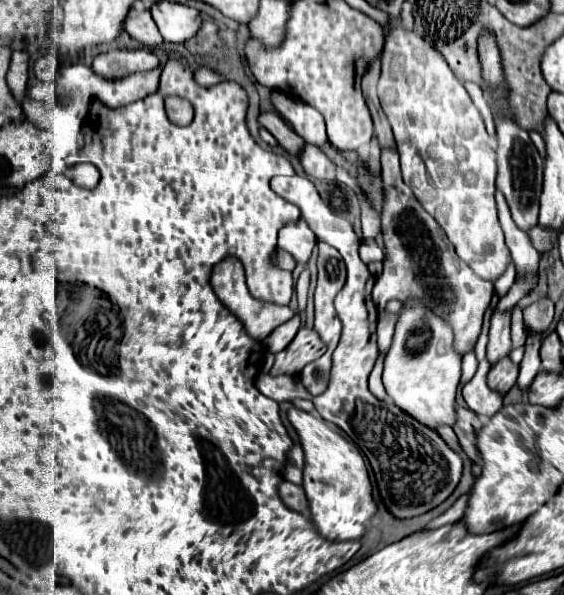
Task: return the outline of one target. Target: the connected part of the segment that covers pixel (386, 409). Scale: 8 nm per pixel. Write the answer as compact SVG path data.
M278 176L272 180L270 186L276 194L280 194L282 198L286 198L288 202L300 208L302 218L306 216L306 222L318 240L334 246L342 254L346 262L348 278L344 288L338 292L334 300L336 312L344 328L332 355L332 376L326 392L312 396L304 388L300 378L290 374L280 374L280 376L260 374L256 378L256 386L258 390L262 390L262 394L274 398L276 402L292 402L296 398L312 400L318 414L326 422L332 422L338 428L342 428L350 436L350 440L356 442L358 448L366 454L386 508L396 518L420 516L436 508L438 504L442 504L454 492L462 476L462 458L430 426L418 422L416 418L400 410L396 404L388 400L378 400L368 390L368 376L378 356L378 346L376 346L378 312L370 296L374 286L374 276L368 272L366 264L358 258L360 240L354 234L350 222L330 212L330 208L322 202L320 194L316 192L314 184L308 178Z

